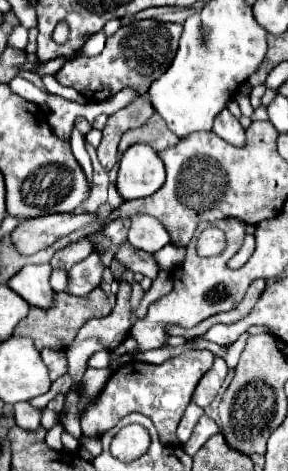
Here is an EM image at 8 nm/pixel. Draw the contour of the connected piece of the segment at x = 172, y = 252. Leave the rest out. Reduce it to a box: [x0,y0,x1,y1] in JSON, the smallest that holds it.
[153,244,186,270]

